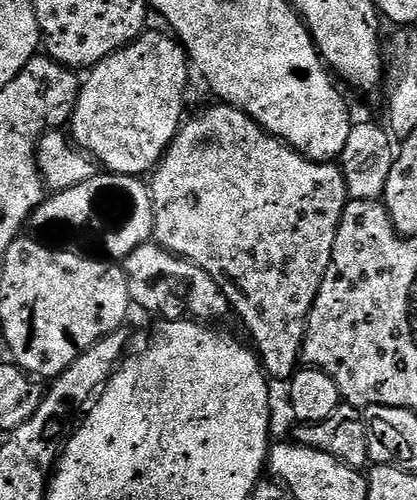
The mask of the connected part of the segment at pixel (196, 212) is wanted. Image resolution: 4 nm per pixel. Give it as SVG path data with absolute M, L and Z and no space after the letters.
M215 103L212 109L197 114L190 121L191 118L180 128L178 135L171 140L171 146L149 177L149 188L155 212L153 240L155 244L165 247L178 257L184 257L189 263L201 267L201 271L205 271L205 275L213 275L213 283L217 283L217 287L221 287L221 291L227 296L227 302L231 304L234 316L236 318L239 316L243 320L248 335L255 340L253 348L263 363L264 373L268 378L275 380L276 377L277 380L283 381L282 383L290 382L292 375L301 365L307 317L317 299L317 291L325 279L325 271L329 271L329 263L333 259L333 243L337 239L337 227L341 223L341 215L349 200L343 170L335 163L311 161L296 149L292 149L281 138L264 131L248 113L234 109L226 103Z

